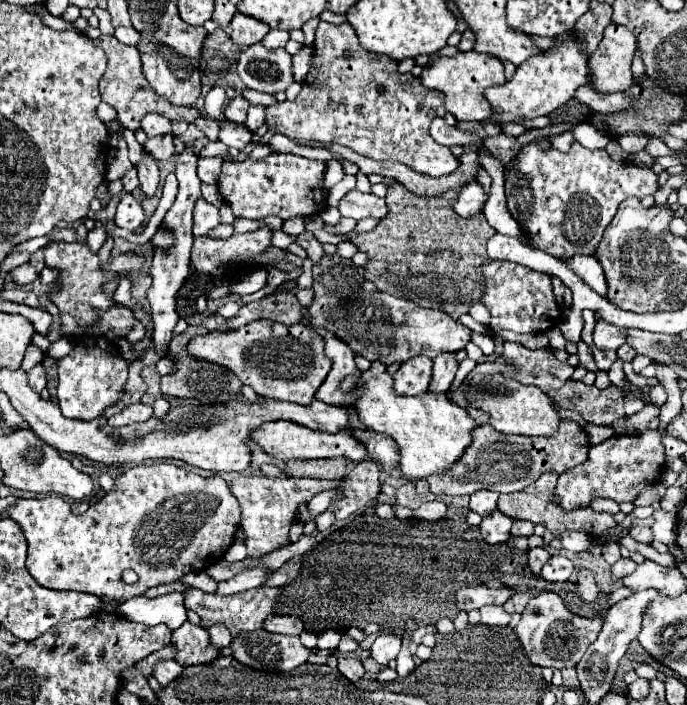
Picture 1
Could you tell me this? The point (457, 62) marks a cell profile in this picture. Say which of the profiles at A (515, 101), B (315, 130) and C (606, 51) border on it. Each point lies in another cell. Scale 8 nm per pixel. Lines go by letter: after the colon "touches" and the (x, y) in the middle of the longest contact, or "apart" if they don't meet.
A: touches (486, 97)
B: touches (433, 89)
C: apart

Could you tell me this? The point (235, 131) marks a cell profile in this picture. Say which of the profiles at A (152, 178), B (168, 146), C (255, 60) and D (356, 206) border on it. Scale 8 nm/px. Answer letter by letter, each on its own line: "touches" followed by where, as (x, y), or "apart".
A: apart
B: apart
C: apart
D: apart

